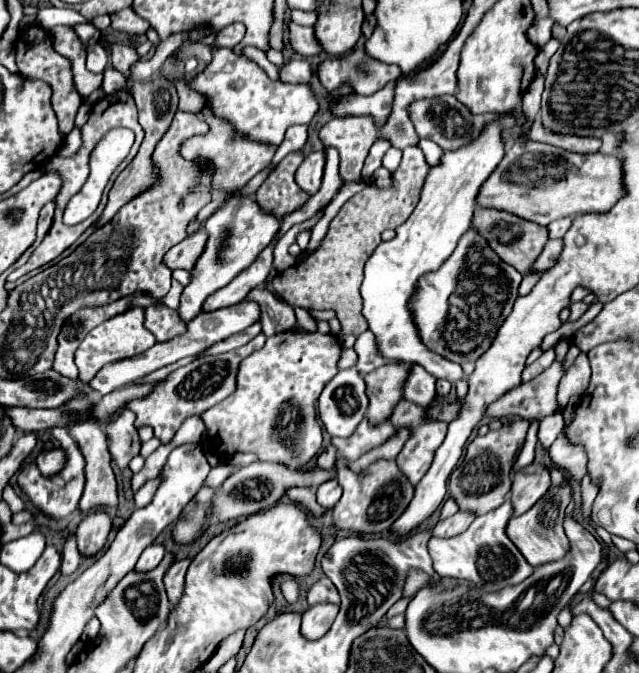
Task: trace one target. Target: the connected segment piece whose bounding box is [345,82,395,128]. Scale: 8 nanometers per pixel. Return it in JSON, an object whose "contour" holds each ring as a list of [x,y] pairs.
{"contour":[[[389,82],[379,94],[373,96],[355,96],[353,100],[349,100],[349,110],[345,112],[353,112],[355,116],[371,116],[373,122],[377,124],[377,128],[385,126],[385,120],[391,114],[391,106],[393,106],[393,90],[395,90],[395,82]]]}

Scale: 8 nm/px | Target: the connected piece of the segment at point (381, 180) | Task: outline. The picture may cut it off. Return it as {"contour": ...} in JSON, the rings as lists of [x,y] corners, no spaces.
{"contour":[[[381,167],[374,173],[373,183],[379,188],[390,188],[393,184],[392,173]]]}

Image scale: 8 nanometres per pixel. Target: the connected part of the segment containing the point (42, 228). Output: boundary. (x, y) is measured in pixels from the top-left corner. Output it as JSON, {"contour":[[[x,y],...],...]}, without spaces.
{"contour":[[[49,202],[47,206],[43,206],[41,216],[39,216],[39,226],[37,226],[37,240],[35,240],[33,246],[39,246],[41,240],[45,238],[45,234],[47,234],[47,230],[51,228],[51,222],[53,222],[53,208],[55,208],[53,202]]]}

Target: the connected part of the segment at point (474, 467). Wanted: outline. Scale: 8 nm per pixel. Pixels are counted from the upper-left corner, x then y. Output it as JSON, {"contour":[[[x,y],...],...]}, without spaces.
{"contour":[[[517,420],[509,424],[503,432],[503,438],[497,444],[491,444],[491,432],[485,436],[477,436],[465,450],[465,458],[461,462],[461,470],[453,470],[453,476],[449,478],[449,494],[457,500],[461,510],[485,514],[493,508],[499,508],[505,502],[505,494],[509,492],[511,482],[511,466],[515,464],[517,452],[521,450],[525,442],[529,424],[525,420]]]}

